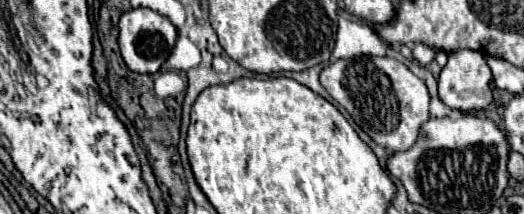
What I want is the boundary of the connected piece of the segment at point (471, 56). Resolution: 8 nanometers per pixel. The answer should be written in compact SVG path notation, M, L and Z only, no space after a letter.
M458 50L448 56L448 64L440 72L438 94L440 100L452 110L460 110L460 112L484 110L492 102L490 82L492 82L492 74L484 62L484 56L478 50Z

